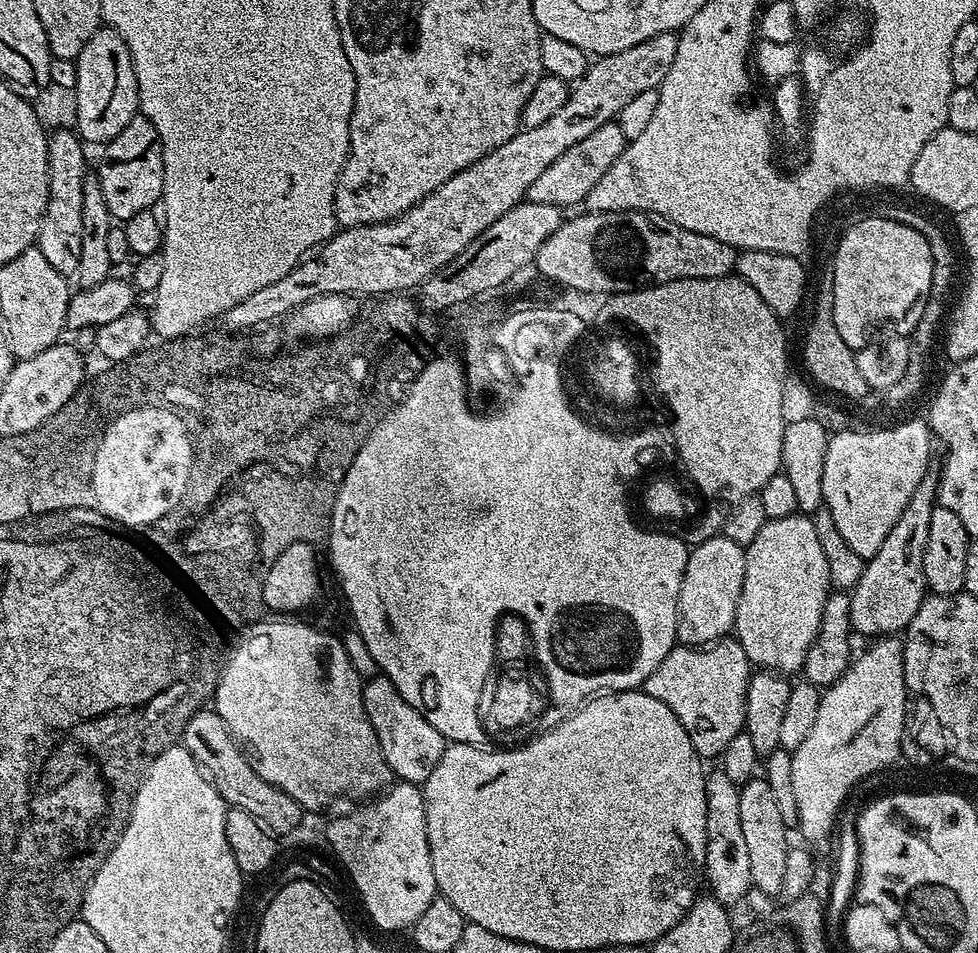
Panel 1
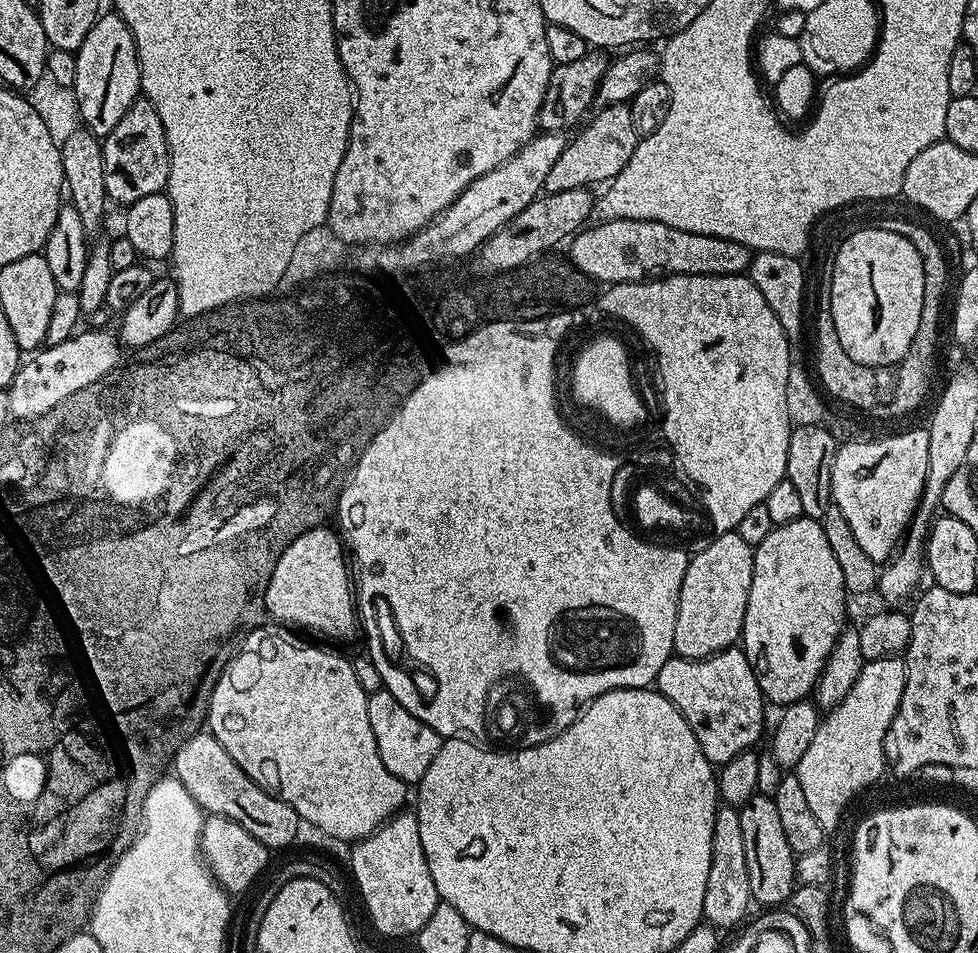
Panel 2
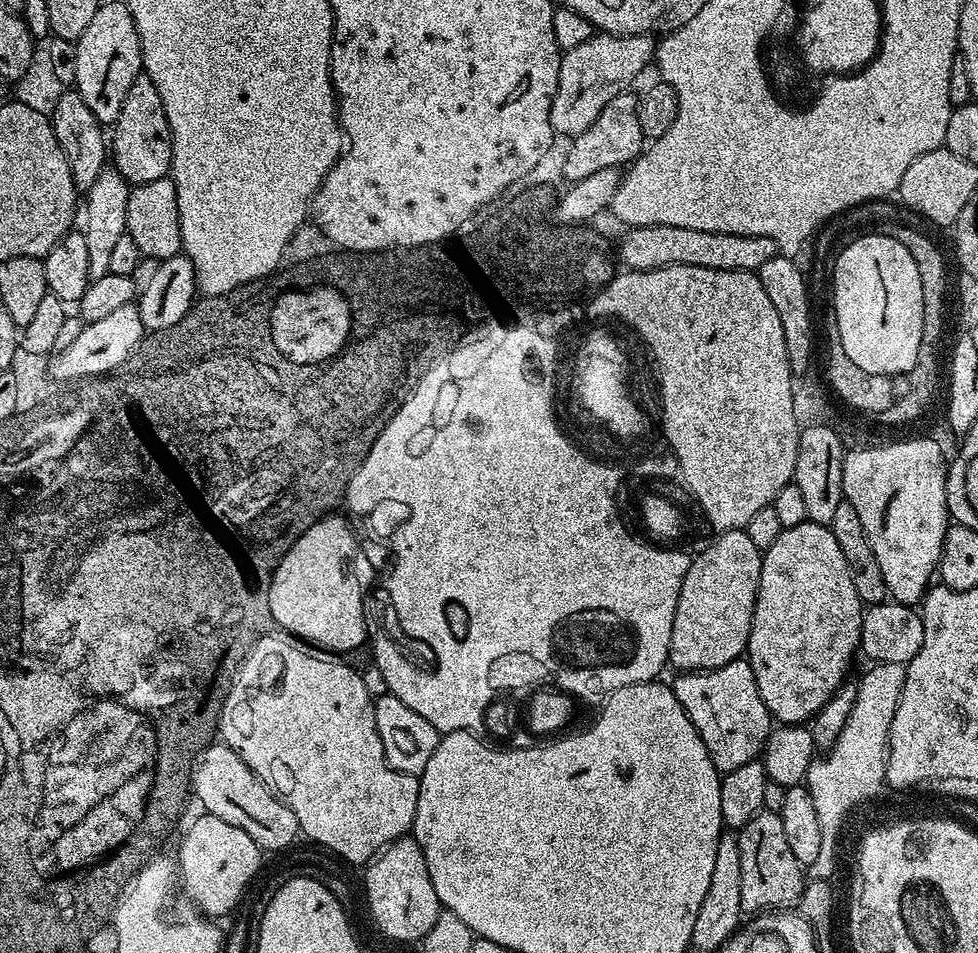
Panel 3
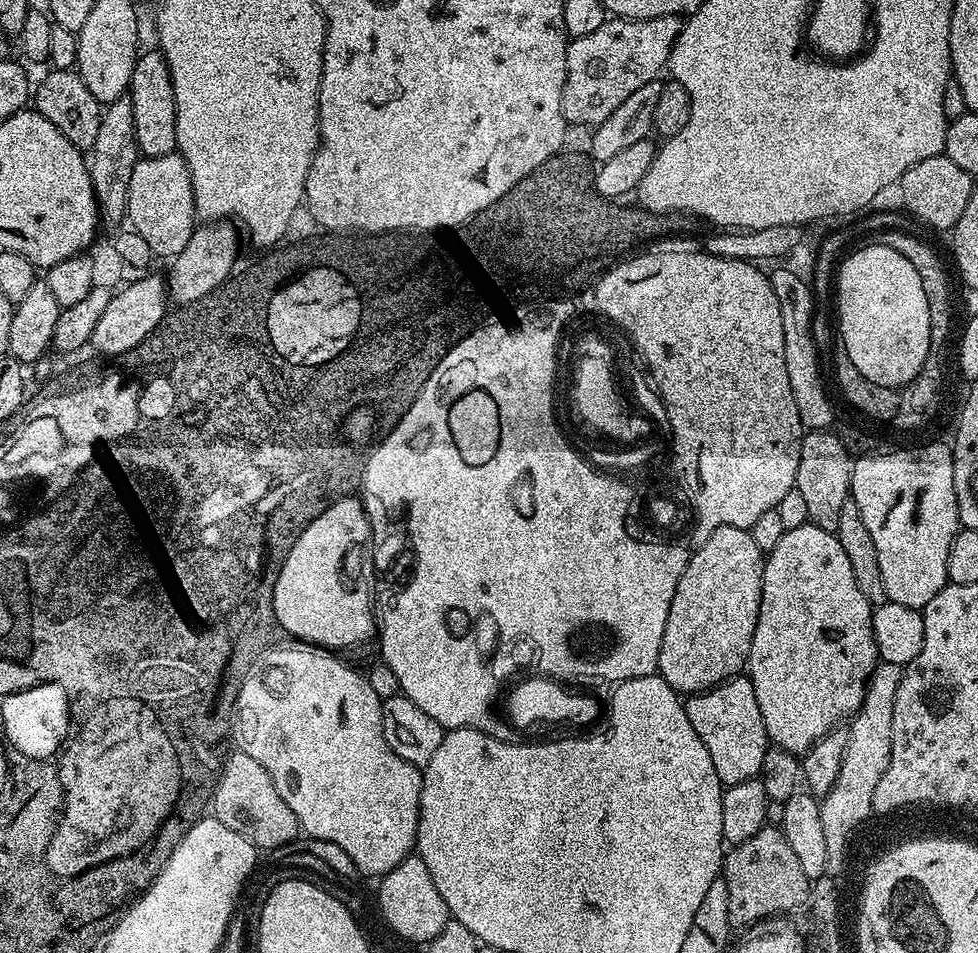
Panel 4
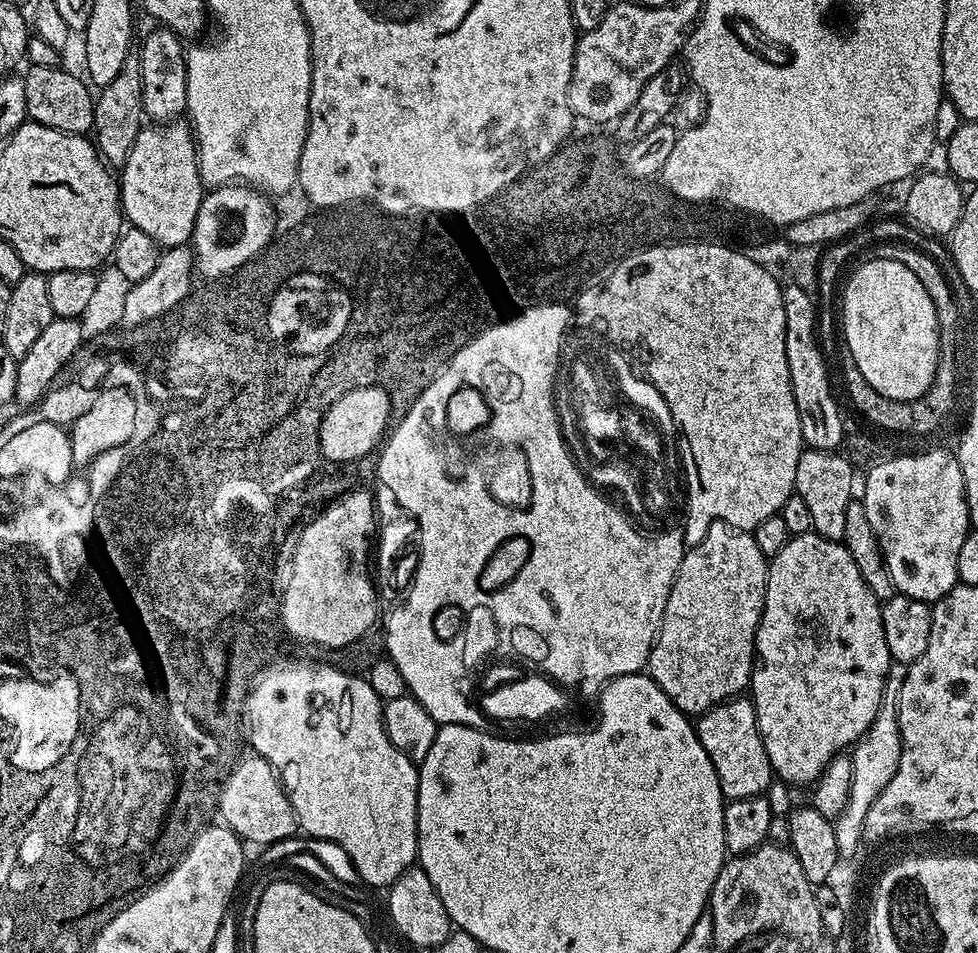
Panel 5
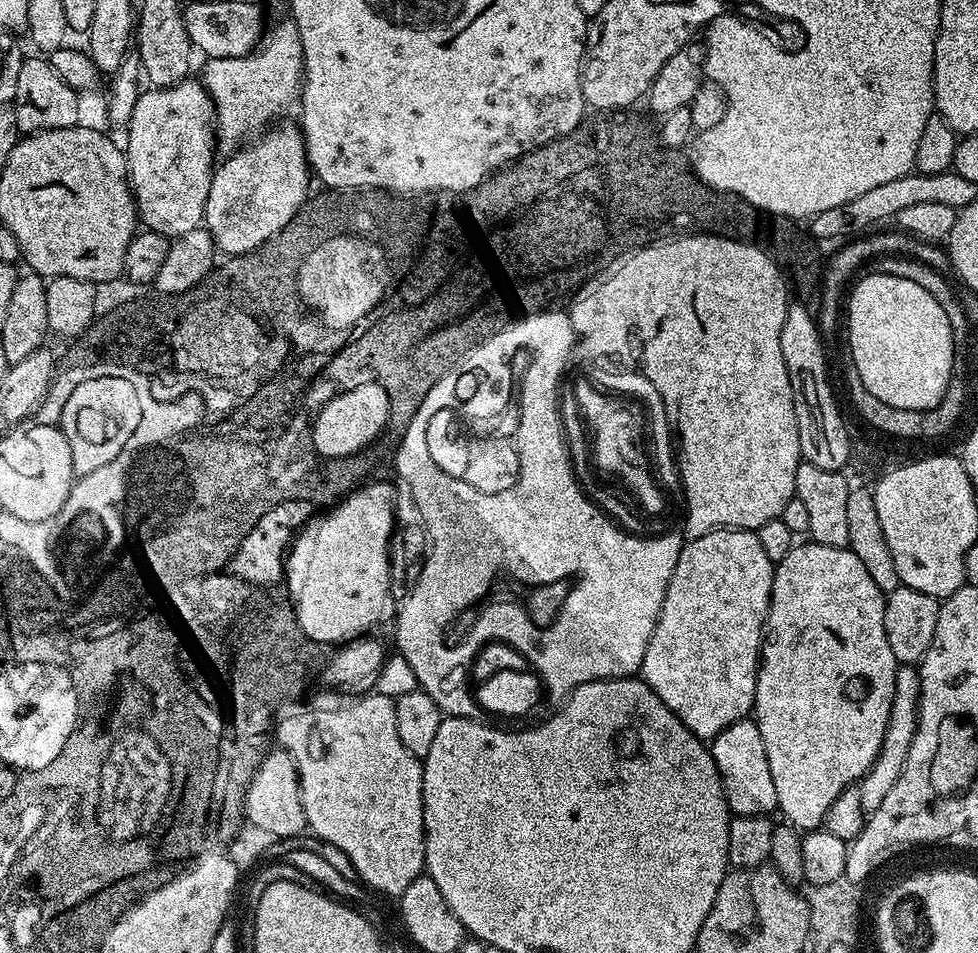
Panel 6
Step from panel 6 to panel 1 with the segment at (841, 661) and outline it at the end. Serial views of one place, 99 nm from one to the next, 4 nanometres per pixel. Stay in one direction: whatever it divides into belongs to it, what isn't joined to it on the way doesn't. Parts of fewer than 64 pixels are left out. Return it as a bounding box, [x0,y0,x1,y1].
[734,514,832,674]

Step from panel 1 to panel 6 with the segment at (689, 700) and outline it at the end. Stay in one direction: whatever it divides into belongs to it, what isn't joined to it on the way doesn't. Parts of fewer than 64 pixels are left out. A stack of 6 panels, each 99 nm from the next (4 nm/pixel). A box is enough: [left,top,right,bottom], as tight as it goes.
[710,718,778,817]

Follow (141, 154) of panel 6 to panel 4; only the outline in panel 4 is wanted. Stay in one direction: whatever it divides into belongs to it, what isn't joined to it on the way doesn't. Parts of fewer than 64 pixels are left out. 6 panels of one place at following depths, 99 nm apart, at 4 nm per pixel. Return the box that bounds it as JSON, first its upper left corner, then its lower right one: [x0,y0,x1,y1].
[126,152,198,258]

